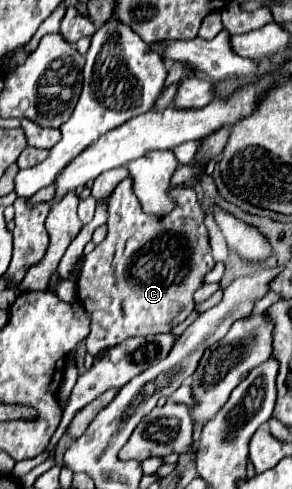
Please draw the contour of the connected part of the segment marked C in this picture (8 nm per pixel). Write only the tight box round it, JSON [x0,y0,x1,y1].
[77,178,215,356]

